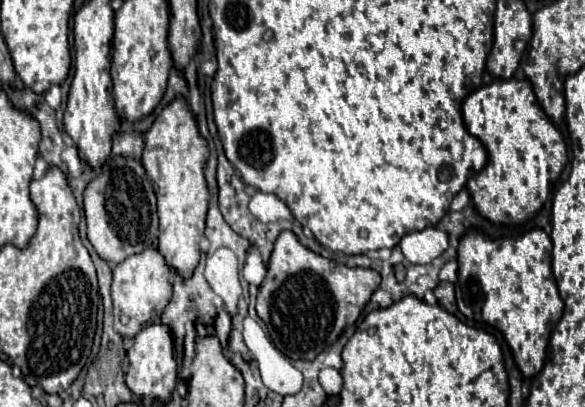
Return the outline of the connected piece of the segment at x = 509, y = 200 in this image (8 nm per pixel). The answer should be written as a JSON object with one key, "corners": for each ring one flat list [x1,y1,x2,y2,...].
{"corners":[[493,80,487,86,477,88,463,100,463,120,469,132,479,138,487,150,487,164,481,172,477,172,469,182,467,190,475,202,475,208,481,216,493,222,511,222,519,224,529,220,547,200,553,184,559,180,565,164,567,164,567,144,563,134,555,128,553,120,545,114,533,86,529,80]]}

